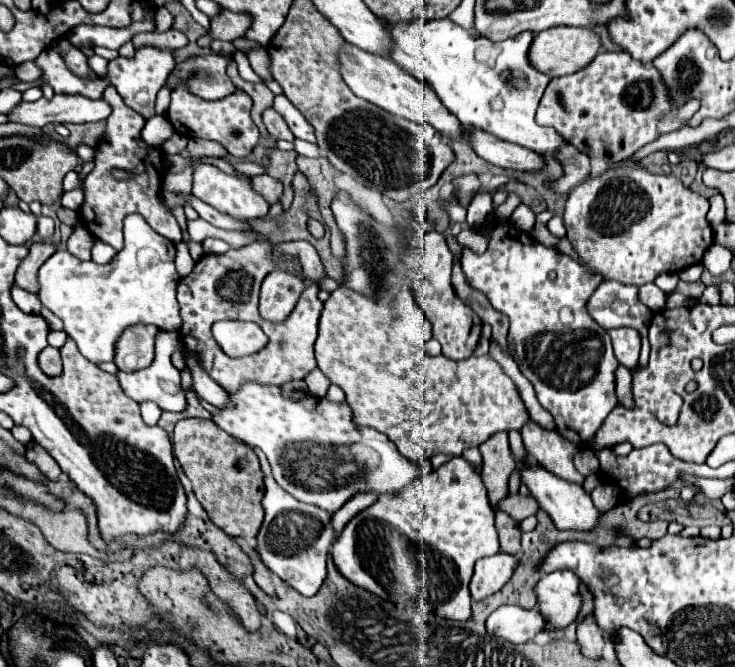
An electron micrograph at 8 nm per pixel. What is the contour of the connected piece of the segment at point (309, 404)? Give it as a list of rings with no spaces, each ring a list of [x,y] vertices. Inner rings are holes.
[[[255,382],[243,384],[239,392],[229,396],[233,408],[220,408],[219,413],[212,415],[212,420],[231,436],[245,440],[251,446],[259,446],[271,464],[275,482],[301,502],[319,506],[327,512],[335,512],[339,510],[341,504],[349,500],[349,496],[353,496],[359,490],[377,490],[379,494],[397,492],[399,488],[411,484],[415,476],[419,476],[417,466],[411,460],[407,460],[403,454],[399,454],[397,446],[385,434],[373,428],[355,428],[355,424],[351,422],[349,404],[345,402],[333,404],[317,396],[307,396],[299,402],[293,402],[281,396],[279,386],[259,386]],[[323,456],[325,464],[319,462],[319,458]],[[365,474],[373,476],[373,486],[365,482]]]

